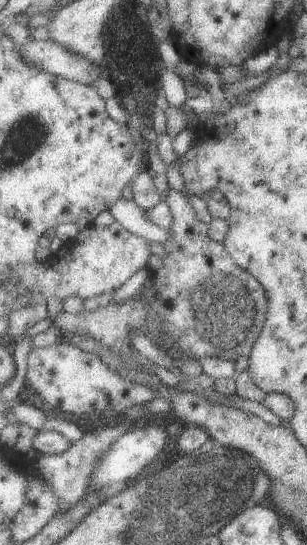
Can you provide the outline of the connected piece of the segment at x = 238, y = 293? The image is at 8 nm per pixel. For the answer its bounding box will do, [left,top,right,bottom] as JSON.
[55,190,269,373]

